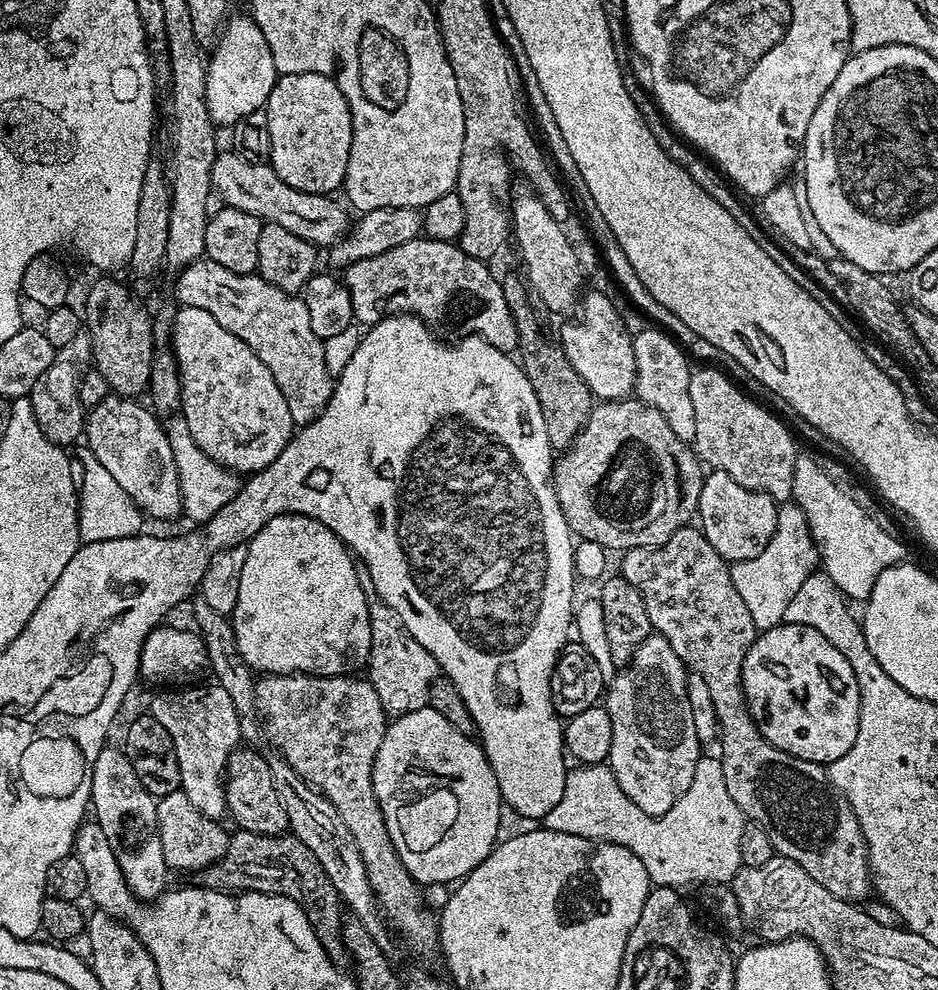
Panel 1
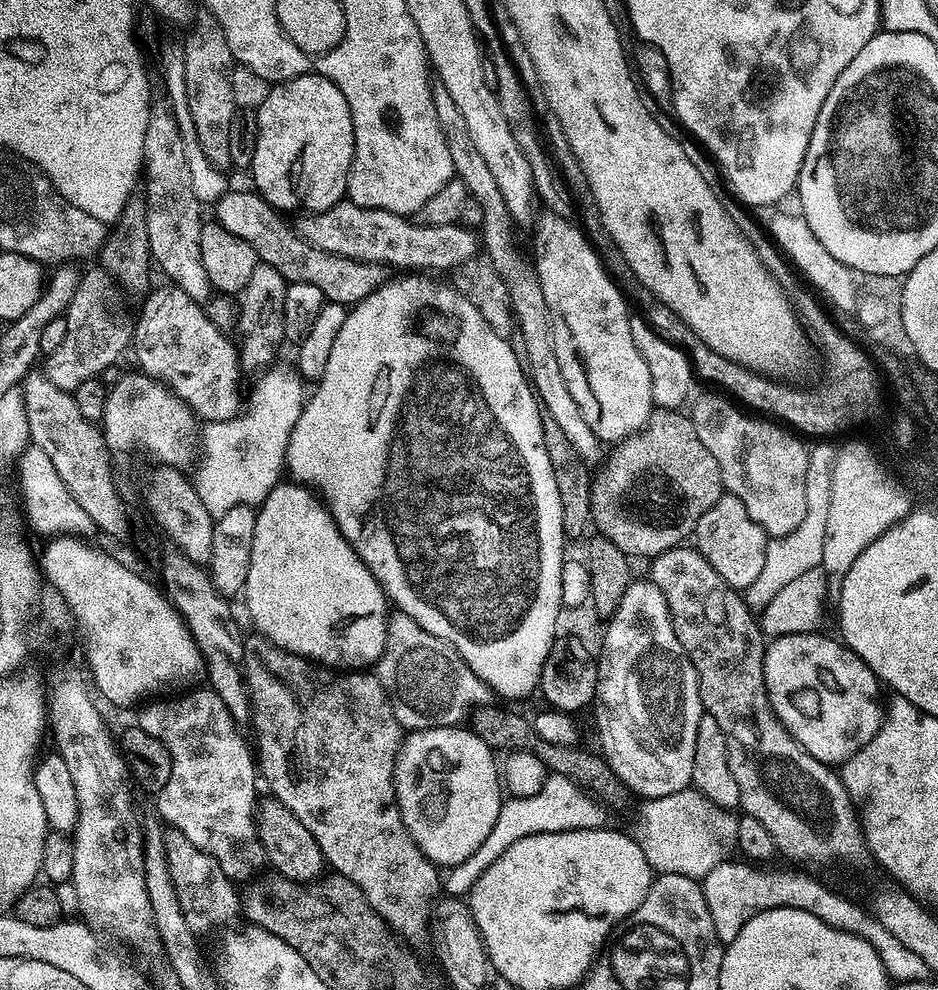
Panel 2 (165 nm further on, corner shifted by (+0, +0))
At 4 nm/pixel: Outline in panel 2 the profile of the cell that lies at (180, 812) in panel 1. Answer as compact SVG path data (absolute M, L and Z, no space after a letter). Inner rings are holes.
M169 827L163 833L164 853L170 870L170 878L174 882L174 890L178 894L178 906L182 906L182 914L193 932L203 934L207 928L228 920L240 912L240 897L235 888L233 877L227 876L222 866L208 852L203 852L186 834Z

